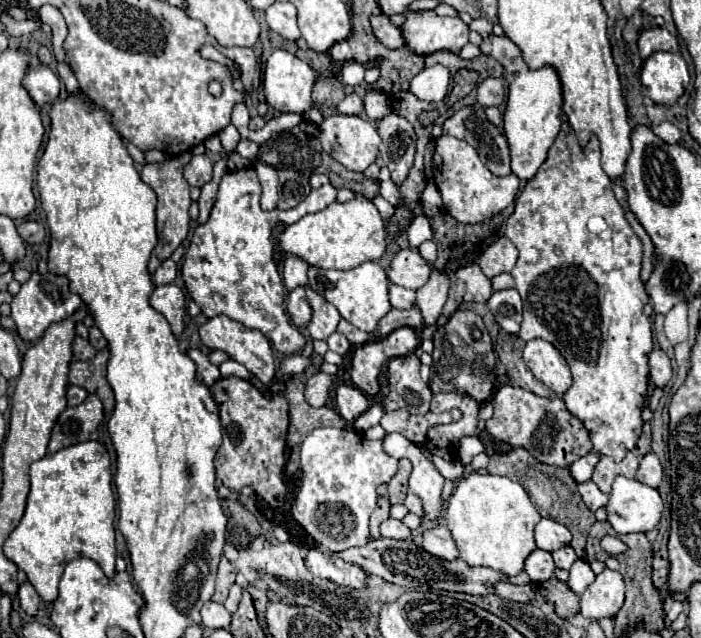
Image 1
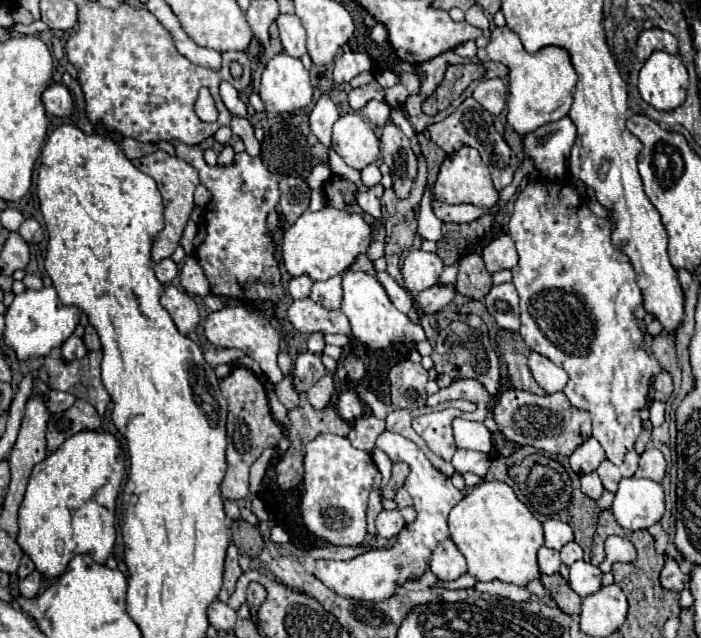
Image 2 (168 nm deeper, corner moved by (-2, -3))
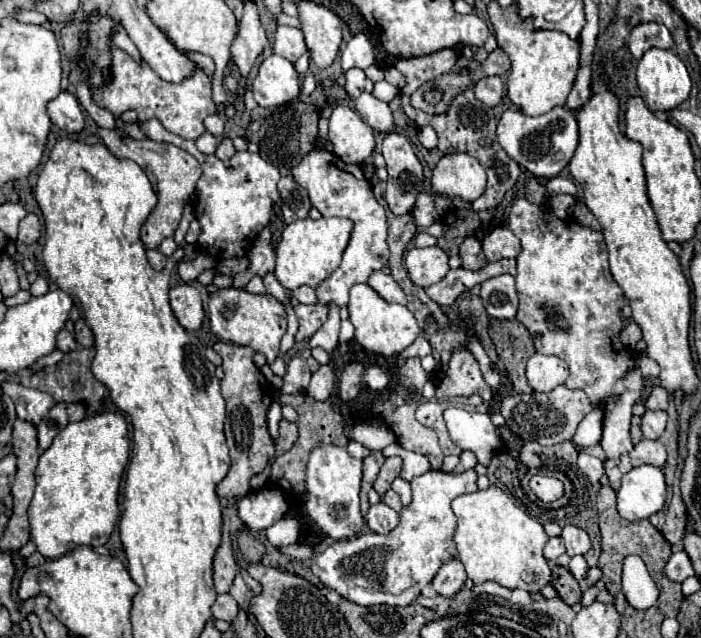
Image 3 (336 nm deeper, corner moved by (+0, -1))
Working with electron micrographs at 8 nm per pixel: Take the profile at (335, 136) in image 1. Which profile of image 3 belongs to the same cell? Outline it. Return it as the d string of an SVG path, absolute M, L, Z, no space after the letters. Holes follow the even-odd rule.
M337 104L329 116L329 142L347 164L365 164L375 150L373 128L349 106Z

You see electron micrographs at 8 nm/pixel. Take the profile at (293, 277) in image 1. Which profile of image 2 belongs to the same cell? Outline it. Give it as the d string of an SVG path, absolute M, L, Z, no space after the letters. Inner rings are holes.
M297 276L297 278L291 278L289 282L289 294L299 300L299 298L307 298L309 292L311 292L311 284L313 280L309 276Z

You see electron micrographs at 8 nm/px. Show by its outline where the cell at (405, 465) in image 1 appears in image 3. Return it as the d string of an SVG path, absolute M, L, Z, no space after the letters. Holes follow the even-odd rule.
M391 456L391 458L385 460L385 464L381 466L379 476L377 476L375 484L373 484L373 488L375 488L375 492L377 492L379 496L383 496L383 494L389 490L391 482L399 476L399 472L401 472L401 464L403 464L403 460L401 460L399 456Z

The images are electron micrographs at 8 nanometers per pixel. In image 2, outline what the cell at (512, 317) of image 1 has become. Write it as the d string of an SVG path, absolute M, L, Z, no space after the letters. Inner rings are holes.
M511 282L493 286L485 296L485 304L501 328L511 332L519 330L519 296Z

